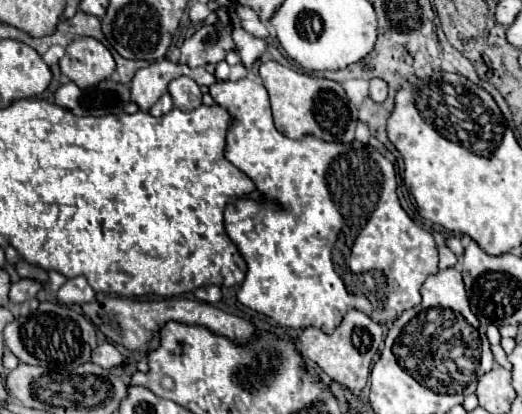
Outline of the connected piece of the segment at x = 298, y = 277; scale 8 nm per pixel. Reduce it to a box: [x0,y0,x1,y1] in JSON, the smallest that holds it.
[209,77,437,333]

